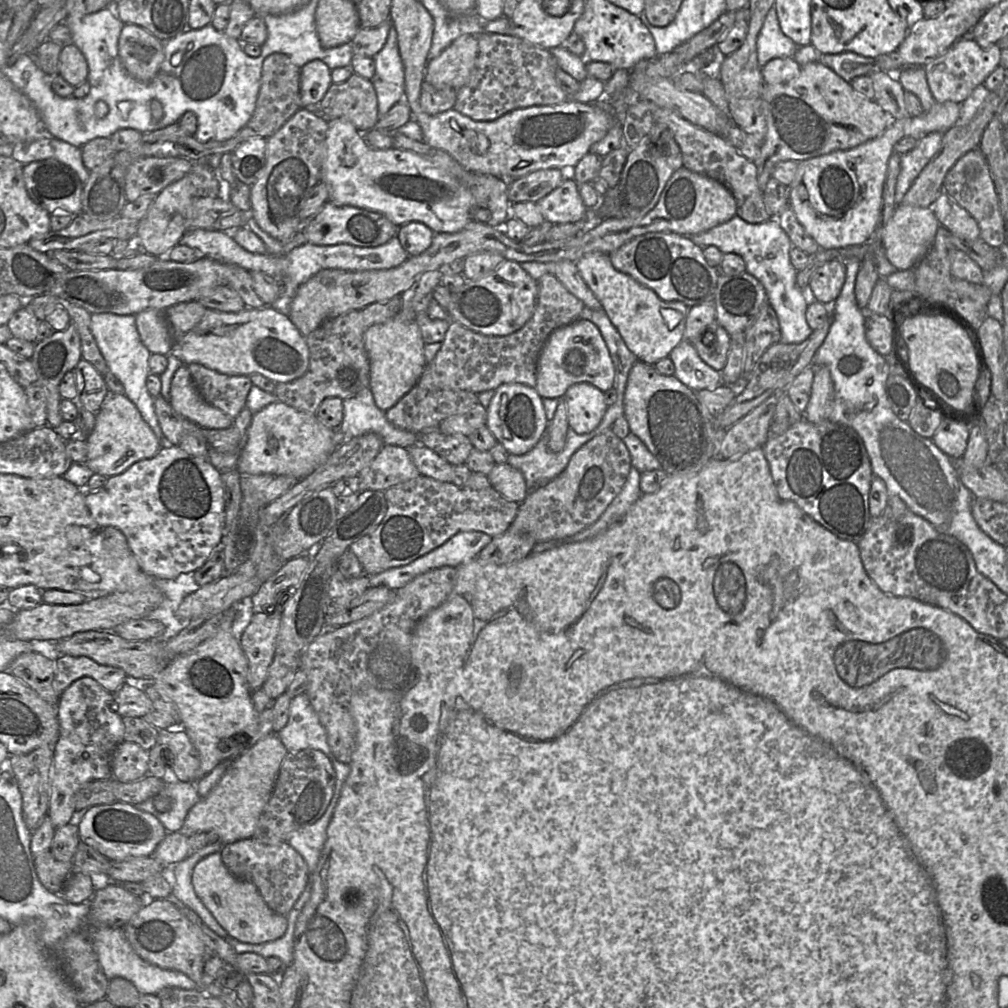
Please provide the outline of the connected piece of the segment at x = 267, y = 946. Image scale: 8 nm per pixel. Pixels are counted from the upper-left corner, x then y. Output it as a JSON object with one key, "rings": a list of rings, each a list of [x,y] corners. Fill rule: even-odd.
{"rings":[[[292,908],[286,917],[288,925],[285,934],[274,941],[262,944],[249,944],[239,942],[228,936],[226,942],[233,948],[236,954],[256,953],[265,959],[268,957],[280,958],[284,963],[283,967],[278,972],[272,972],[271,975],[280,986],[287,966],[293,964],[294,931],[300,913],[301,911]]]}

